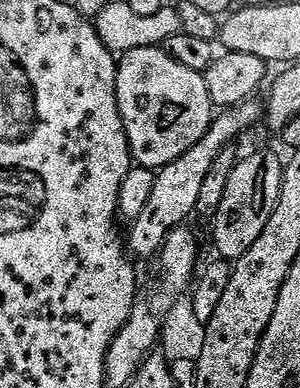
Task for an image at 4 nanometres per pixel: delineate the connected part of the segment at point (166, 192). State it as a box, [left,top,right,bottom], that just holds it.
[127,100,263,258]

